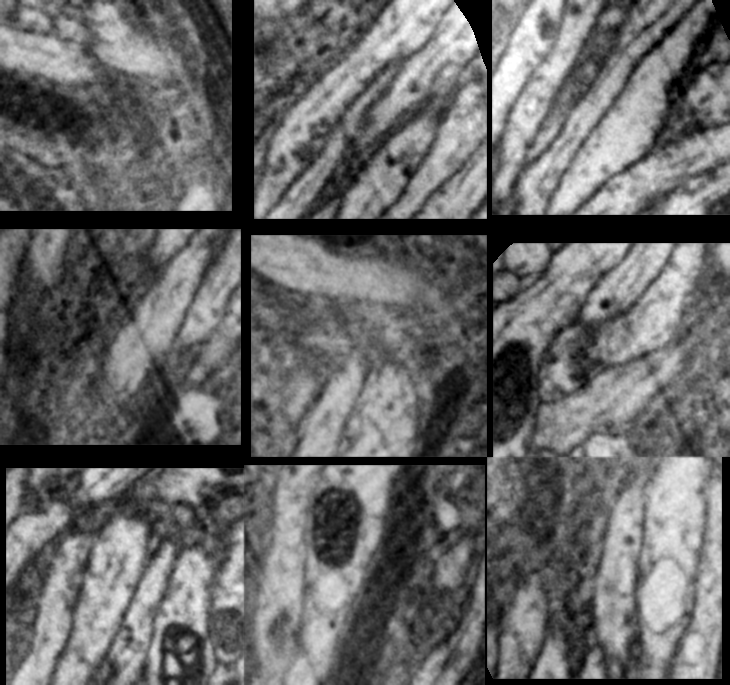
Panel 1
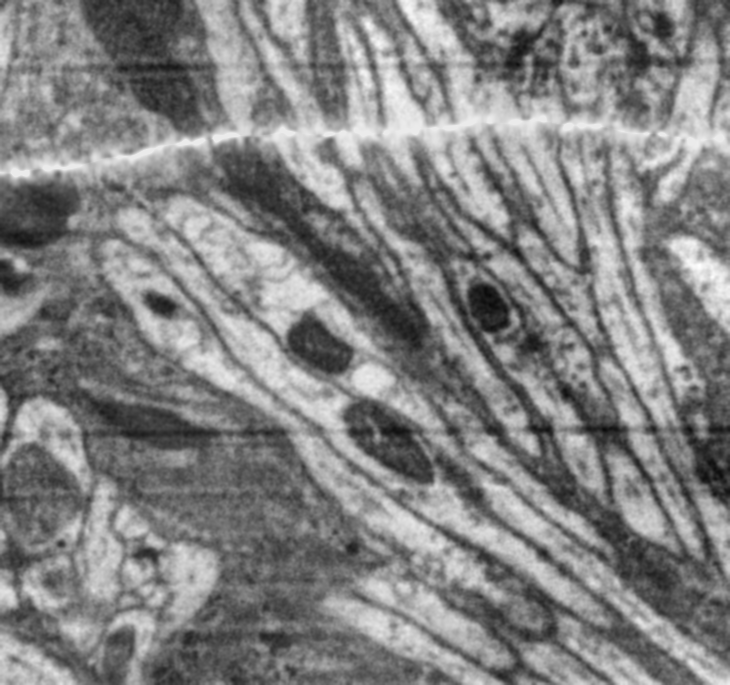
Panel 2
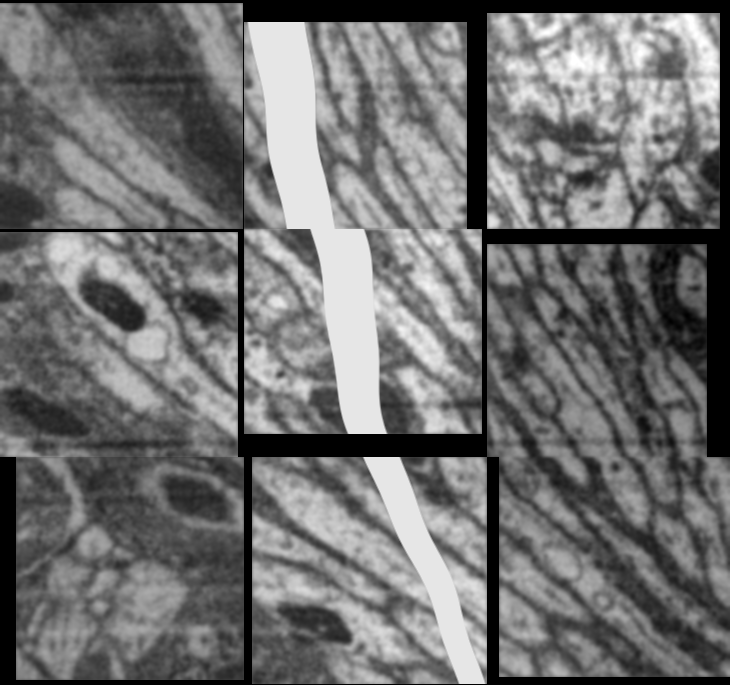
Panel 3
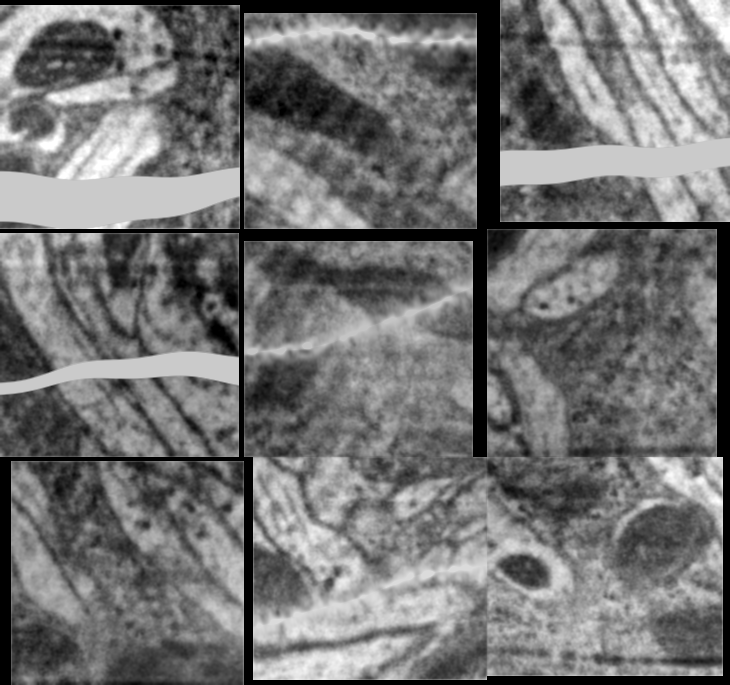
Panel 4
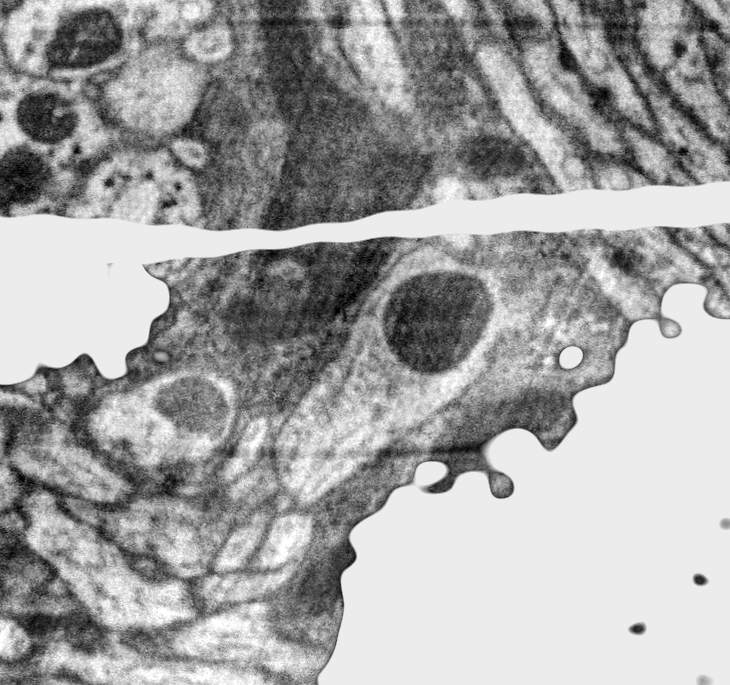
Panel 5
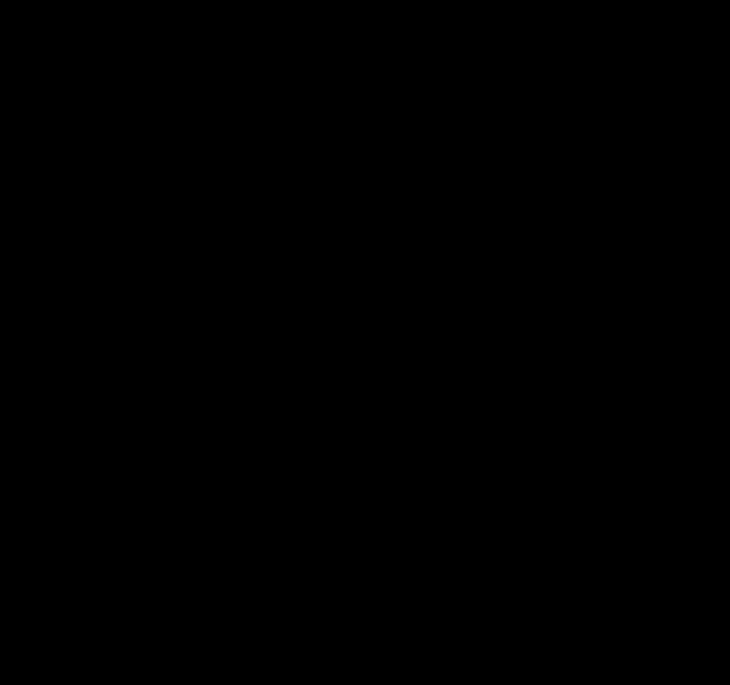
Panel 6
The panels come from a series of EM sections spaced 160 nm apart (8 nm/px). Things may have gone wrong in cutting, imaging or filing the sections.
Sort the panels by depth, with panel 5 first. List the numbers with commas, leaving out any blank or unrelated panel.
5, 4, 1, 2, 3

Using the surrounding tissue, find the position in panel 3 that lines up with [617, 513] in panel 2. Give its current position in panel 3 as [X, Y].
[633, 499]

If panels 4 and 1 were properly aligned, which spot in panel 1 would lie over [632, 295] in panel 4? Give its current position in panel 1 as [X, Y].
[349, 369]

